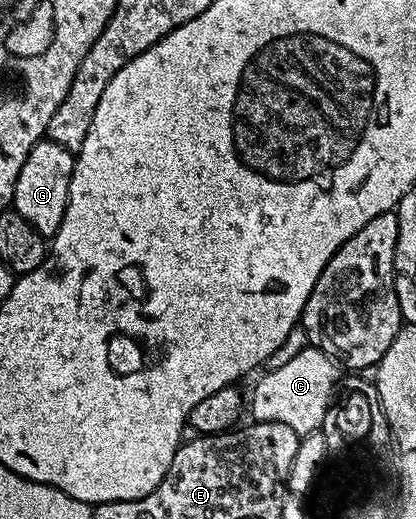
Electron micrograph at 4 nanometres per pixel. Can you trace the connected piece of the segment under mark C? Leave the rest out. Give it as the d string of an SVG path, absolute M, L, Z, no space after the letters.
M304 346L301 352L293 354L289 360L281 362L277 368L269 367L264 377L252 388L250 410L253 421L283 422L300 437L309 436L321 427L324 419L329 419L330 405L334 400L332 387L337 387L342 376L342 368L333 357L320 348Z

